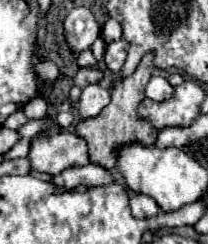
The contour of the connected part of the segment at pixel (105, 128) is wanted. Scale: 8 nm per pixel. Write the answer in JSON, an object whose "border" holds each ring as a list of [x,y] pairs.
{"border":[[[148,52],[142,62],[138,64],[138,68],[126,76],[118,86],[112,88],[112,100],[110,104],[96,116],[96,118],[90,118],[90,120],[82,120],[78,126],[76,126],[76,132],[88,142],[88,154],[90,154],[90,160],[94,164],[100,164],[108,170],[114,168],[114,148],[118,144],[126,144],[130,140],[138,140],[146,146],[152,146],[158,138],[158,128],[154,128],[146,118],[142,118],[138,114],[138,106],[142,104],[144,100],[144,88],[152,76],[152,70],[154,70],[154,52]]]}

